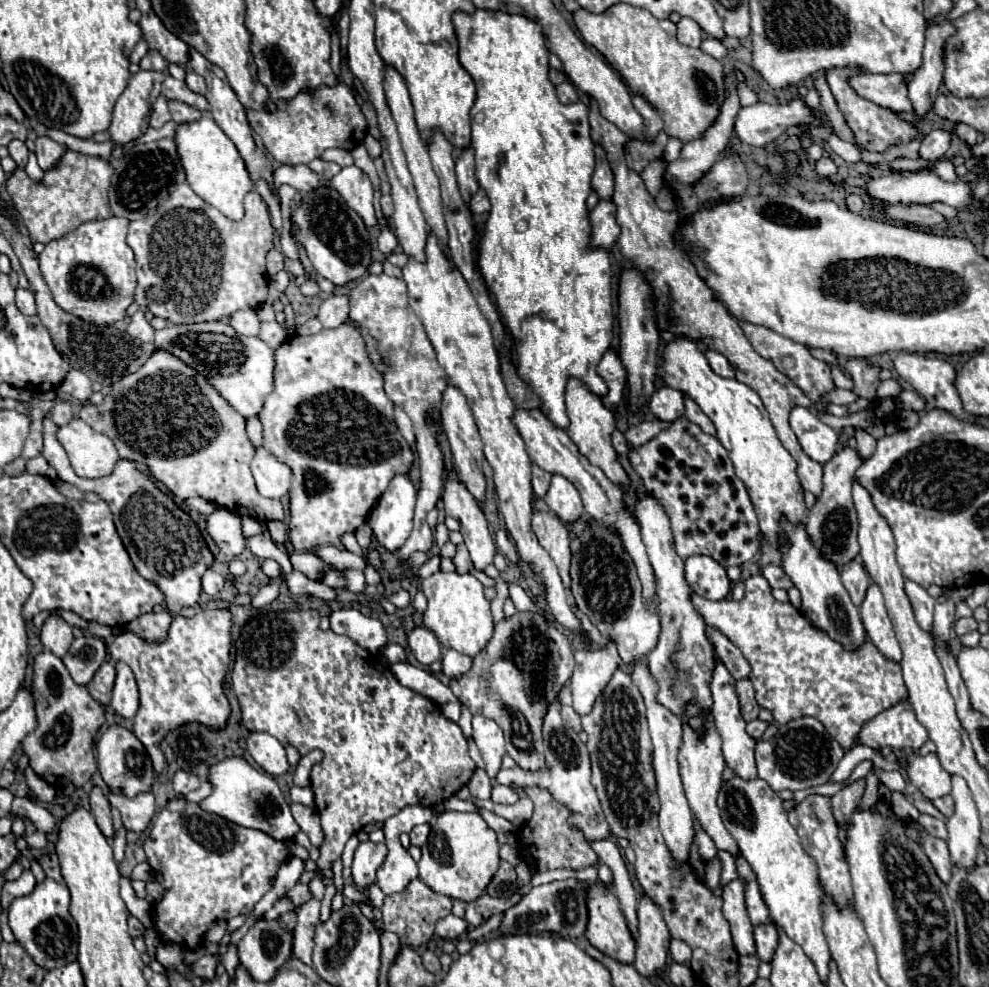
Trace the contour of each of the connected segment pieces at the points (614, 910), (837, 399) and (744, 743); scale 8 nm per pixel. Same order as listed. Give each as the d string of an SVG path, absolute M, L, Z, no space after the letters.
M589 882L585 894L589 894L589 922L585 928L585 938L591 942L591 946L595 946L597 950L601 950L603 954L623 962L623 964L633 964L635 958L635 940L627 928L625 916L619 910L619 900L615 898L615 894L607 888L607 884L603 882Z
M835 388L835 390L829 392L825 398L827 398L827 400L833 400L835 404L851 404L851 402L855 402L859 396L853 394L853 390L841 390L841 388Z
M715 660L715 670L713 670L713 678L711 678L711 698L713 698L711 716L713 716L713 722L715 722L715 726L717 726L719 734L721 734L721 740L723 740L723 756L725 756L727 766L733 768L733 772L737 776L745 778L745 780L757 778L755 756L753 756L755 740L745 732L745 720L741 718L741 710L739 710L739 702L737 702L735 678L717 660Z

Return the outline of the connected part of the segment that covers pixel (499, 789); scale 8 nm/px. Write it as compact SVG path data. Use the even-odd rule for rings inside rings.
M495 784L493 786L493 792L491 792L491 800L497 802L497 804L515 804L519 800L519 796L517 796L515 788Z

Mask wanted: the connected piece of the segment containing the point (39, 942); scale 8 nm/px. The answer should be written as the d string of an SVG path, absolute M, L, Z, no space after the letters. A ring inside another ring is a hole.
M51 878L35 886L33 894L17 898L9 906L9 926L31 958L45 970L65 966L77 958L77 924L69 912L69 890Z

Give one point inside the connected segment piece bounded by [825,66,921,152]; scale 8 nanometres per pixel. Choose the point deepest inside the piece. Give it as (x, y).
(875, 128)

